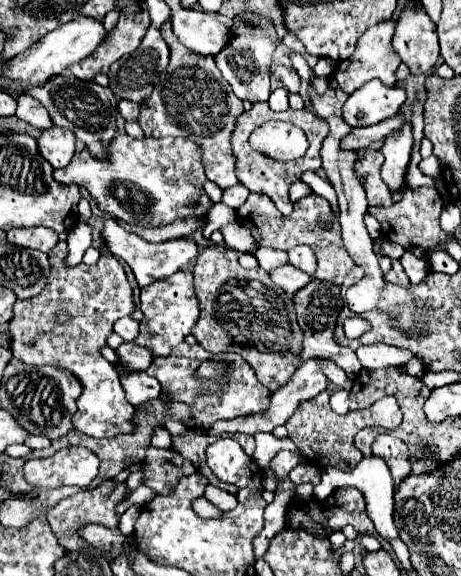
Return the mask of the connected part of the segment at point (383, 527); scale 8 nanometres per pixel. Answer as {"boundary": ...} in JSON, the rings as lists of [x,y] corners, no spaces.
{"boundary":[[[377,456],[363,458],[351,472],[343,472],[343,470],[335,470],[335,468],[323,468],[321,470],[321,482],[315,486],[313,496],[327,496],[333,490],[341,488],[341,484],[349,484],[365,496],[367,514],[373,520],[373,524],[375,524],[381,538],[385,538],[385,540],[397,538],[397,528],[393,524],[393,478],[391,478],[389,468],[383,462],[383,458],[377,458]]]}

